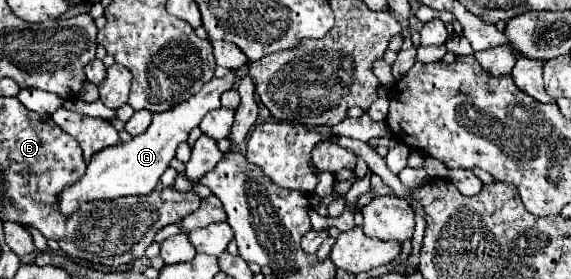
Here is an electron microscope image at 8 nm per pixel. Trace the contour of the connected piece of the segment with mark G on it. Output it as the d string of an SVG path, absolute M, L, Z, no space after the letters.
M232 69L224 77L212 77L196 95L186 99L184 103L172 107L170 111L152 115L152 123L146 129L146 133L134 137L128 143L120 143L114 147L106 147L104 151L96 153L92 161L88 163L88 169L84 177L74 183L72 187L66 187L60 195L58 207L64 217L72 215L76 211L76 205L92 201L92 199L116 199L116 197L128 197L128 195L150 195L160 179L160 175L168 169L170 161L176 155L176 149L180 143L184 143L194 127L200 125L202 117L220 107L220 97L224 91L232 89L238 81L238 69Z

